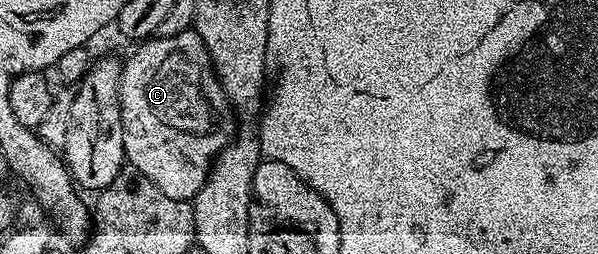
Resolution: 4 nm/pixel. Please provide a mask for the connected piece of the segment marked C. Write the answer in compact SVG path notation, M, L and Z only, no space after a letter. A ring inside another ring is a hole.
M195 29L165 38L153 36L133 50L136 51L128 59L123 59L120 67L122 144L127 165L142 172L150 184L158 184L166 196L179 202L195 199L196 193L208 179L217 154L223 152L236 132L236 126L232 123L234 111L218 80L212 57Z

